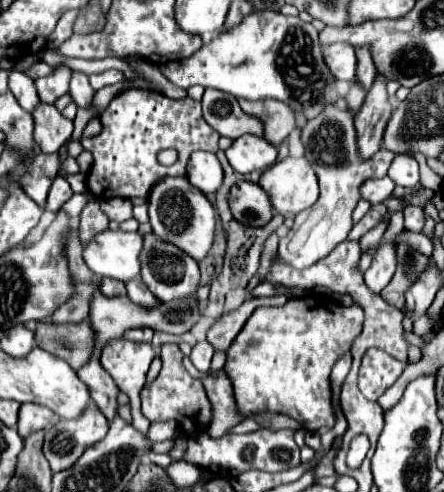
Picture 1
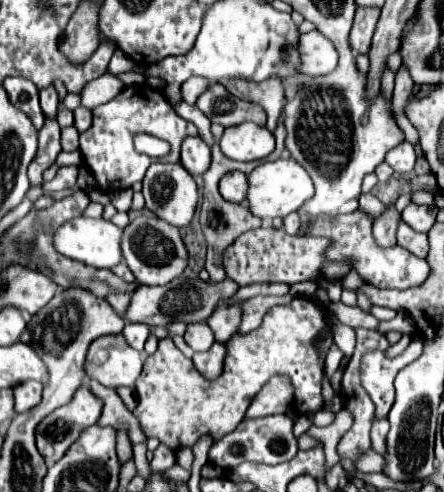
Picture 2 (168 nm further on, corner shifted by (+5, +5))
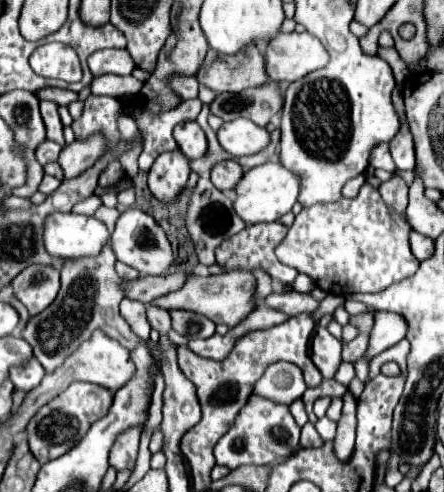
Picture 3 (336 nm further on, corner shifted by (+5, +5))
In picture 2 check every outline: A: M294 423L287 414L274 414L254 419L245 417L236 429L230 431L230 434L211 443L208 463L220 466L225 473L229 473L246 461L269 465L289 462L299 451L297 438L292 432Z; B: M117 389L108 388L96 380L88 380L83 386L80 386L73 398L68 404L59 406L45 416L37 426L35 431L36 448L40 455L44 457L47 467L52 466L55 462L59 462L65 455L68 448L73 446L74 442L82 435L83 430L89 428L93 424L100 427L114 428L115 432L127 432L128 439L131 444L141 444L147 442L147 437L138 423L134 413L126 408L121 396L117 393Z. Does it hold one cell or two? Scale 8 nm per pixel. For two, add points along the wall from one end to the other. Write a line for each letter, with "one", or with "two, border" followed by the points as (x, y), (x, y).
A: one
B: two, border (87, 383), (86, 386), (102, 402), (102, 409), (97, 423)

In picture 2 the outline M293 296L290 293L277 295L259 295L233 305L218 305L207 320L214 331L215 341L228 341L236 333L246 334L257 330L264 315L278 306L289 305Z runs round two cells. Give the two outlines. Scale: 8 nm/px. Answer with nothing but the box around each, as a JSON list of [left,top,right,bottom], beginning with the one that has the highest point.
[[238,293,293,334],[207,301,243,341]]

